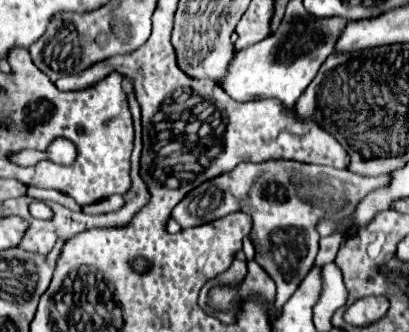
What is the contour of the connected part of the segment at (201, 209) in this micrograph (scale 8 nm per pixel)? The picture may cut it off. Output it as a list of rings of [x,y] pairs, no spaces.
[[[266,160],[266,162],[242,162],[234,170],[220,174],[212,180],[202,182],[198,188],[188,192],[172,210],[172,218],[182,226],[200,226],[206,222],[216,220],[218,216],[226,216],[232,212],[246,212],[252,216],[252,232],[256,236],[250,236],[254,248],[256,248],[256,262],[274,278],[276,282],[276,306],[282,306],[294,290],[300,286],[304,276],[310,272],[316,252],[318,252],[318,232],[316,232],[316,222],[318,218],[344,218],[348,216],[356,204],[374,188],[380,188],[388,184],[388,176],[376,176],[376,178],[366,178],[352,174],[348,170],[338,170],[338,168],[328,168],[320,164],[300,164],[298,160]]]

